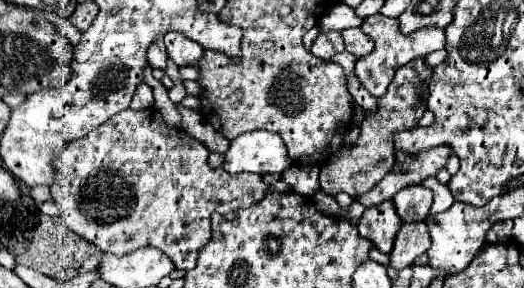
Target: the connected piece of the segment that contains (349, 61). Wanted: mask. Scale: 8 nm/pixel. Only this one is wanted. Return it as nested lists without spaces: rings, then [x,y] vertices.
[[[339,52],[339,54],[335,54],[333,58],[331,58],[331,62],[335,62],[335,64],[339,64],[341,68],[343,68],[343,72],[345,72],[345,78],[349,80],[349,76],[351,76],[351,72],[353,72],[353,66],[355,66],[355,62],[357,62],[357,58],[355,56],[351,56],[349,52]]]

